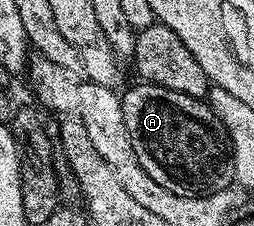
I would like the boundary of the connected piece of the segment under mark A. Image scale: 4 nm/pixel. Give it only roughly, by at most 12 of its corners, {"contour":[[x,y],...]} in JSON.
{"contour":[[136,82],[120,105],[142,170],[179,196],[233,187],[203,99]]}

